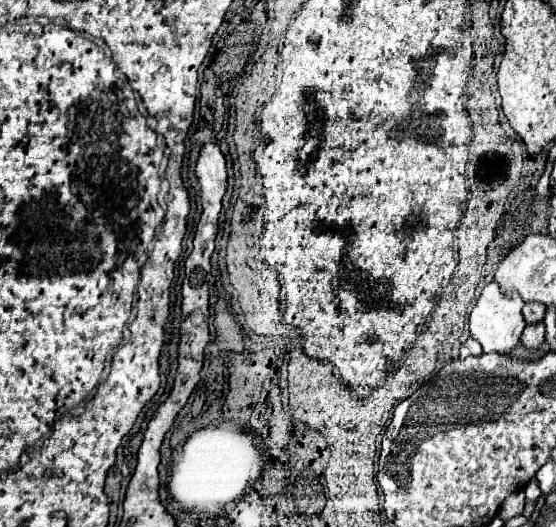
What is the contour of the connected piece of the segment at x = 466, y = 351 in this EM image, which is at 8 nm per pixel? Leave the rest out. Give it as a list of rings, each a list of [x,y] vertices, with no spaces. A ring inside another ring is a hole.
[[[468,337],[468,341],[460,347],[460,357],[466,359],[466,357],[478,357],[482,355],[482,347],[478,341],[474,341],[472,337]]]

